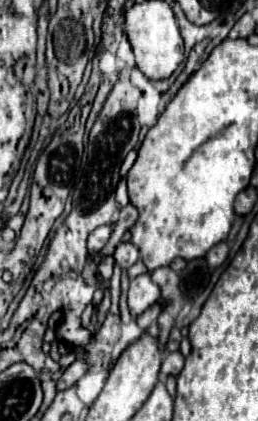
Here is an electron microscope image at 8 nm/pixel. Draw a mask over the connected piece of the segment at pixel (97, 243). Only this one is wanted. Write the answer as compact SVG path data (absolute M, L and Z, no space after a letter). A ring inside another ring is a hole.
M101 225L101 227L93 229L93 231L89 233L89 239L87 239L87 249L89 249L89 253L91 253L91 255L93 255L93 253L99 253L99 251L105 247L109 235L111 235L111 225Z

